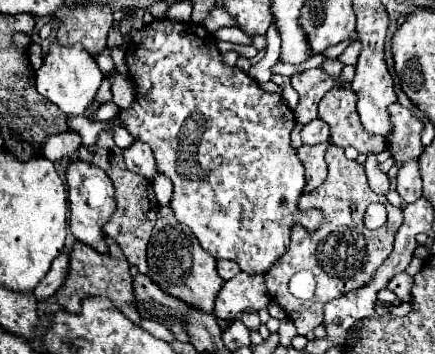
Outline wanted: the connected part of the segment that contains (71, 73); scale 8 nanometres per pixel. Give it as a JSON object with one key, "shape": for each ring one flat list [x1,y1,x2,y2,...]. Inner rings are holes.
{"shape":[[53,41,49,45,49,51,43,57,41,69,35,73,35,89,39,95,55,103,63,113,71,115,85,115,89,105,93,103,97,89,103,81,103,73,99,71,95,59,83,51,79,45,61,45,59,41]]}

